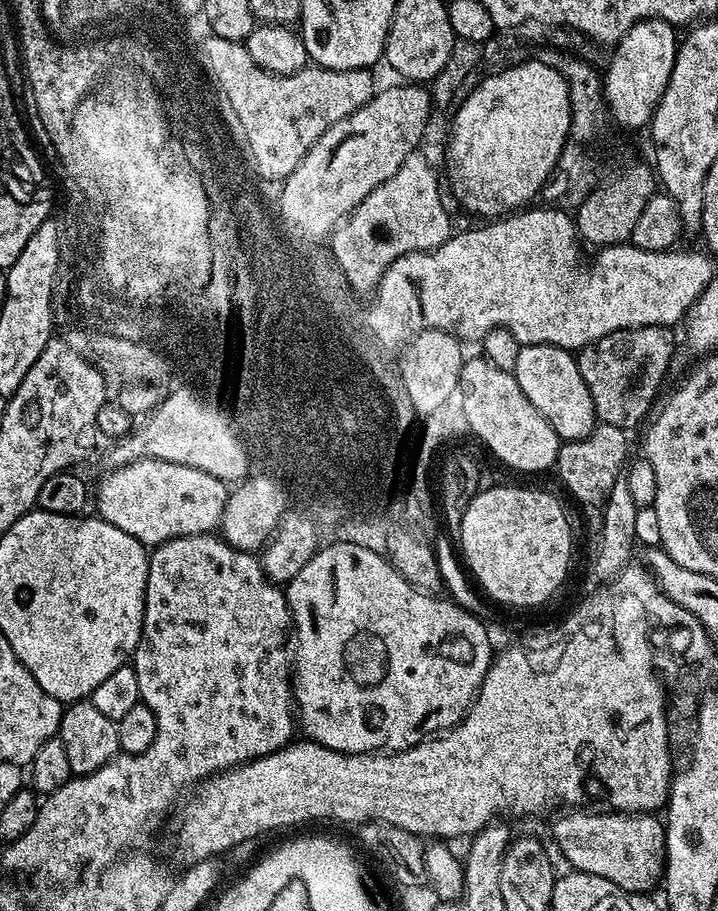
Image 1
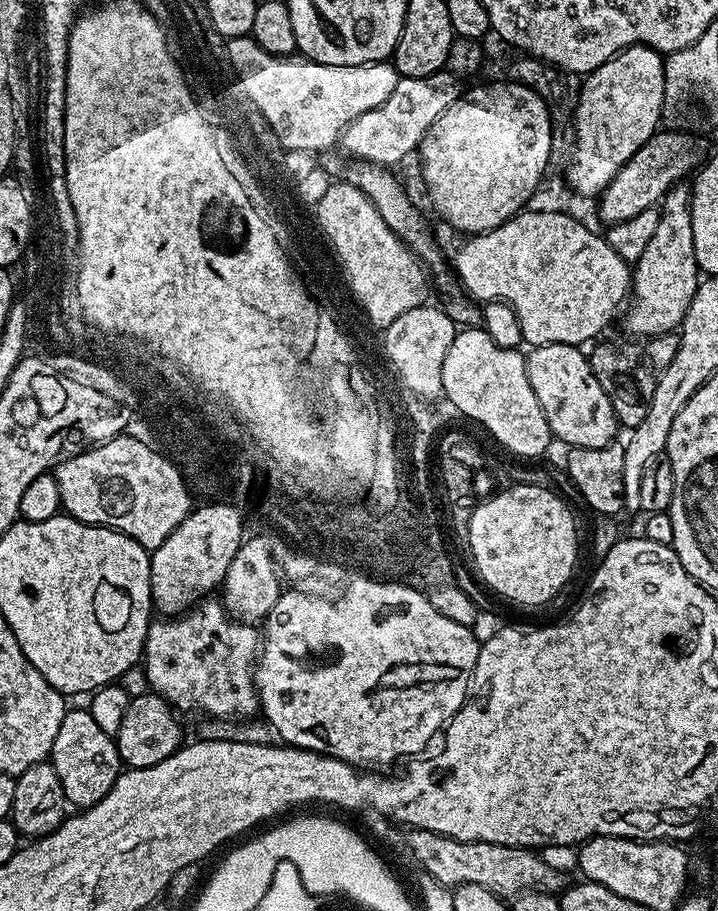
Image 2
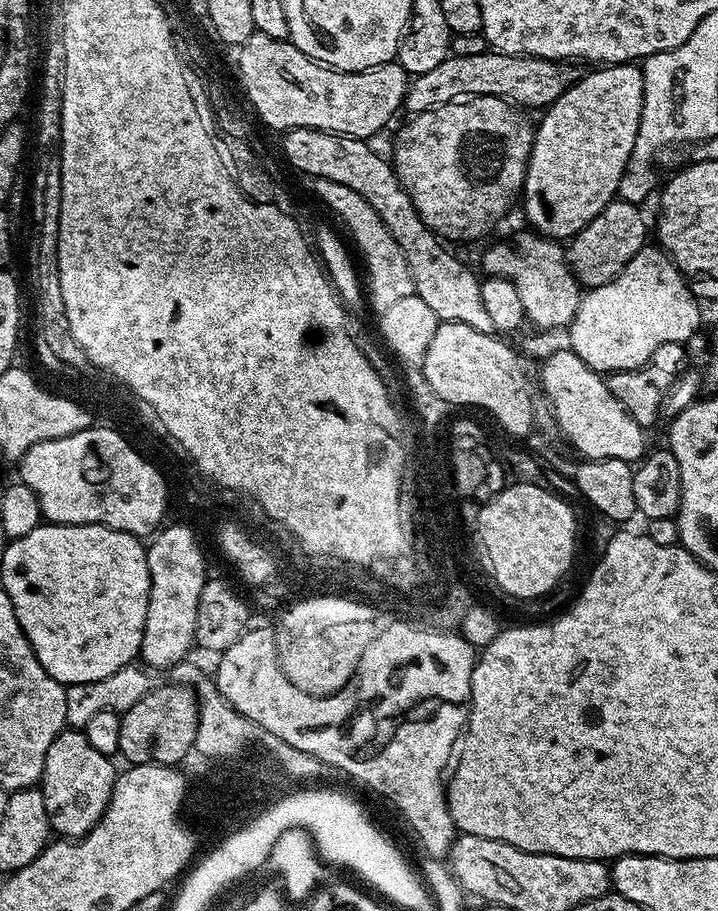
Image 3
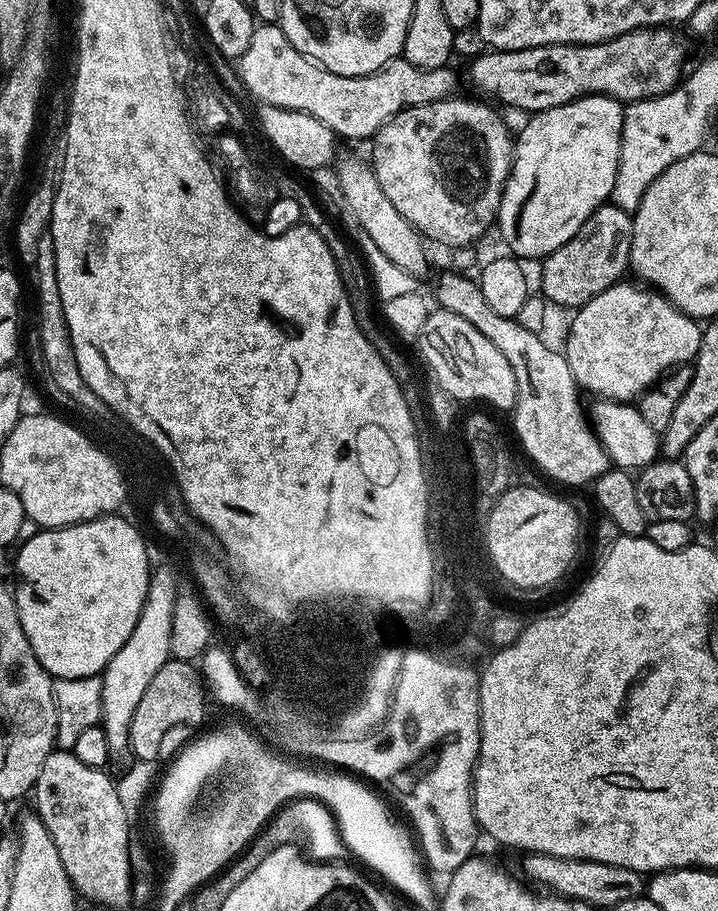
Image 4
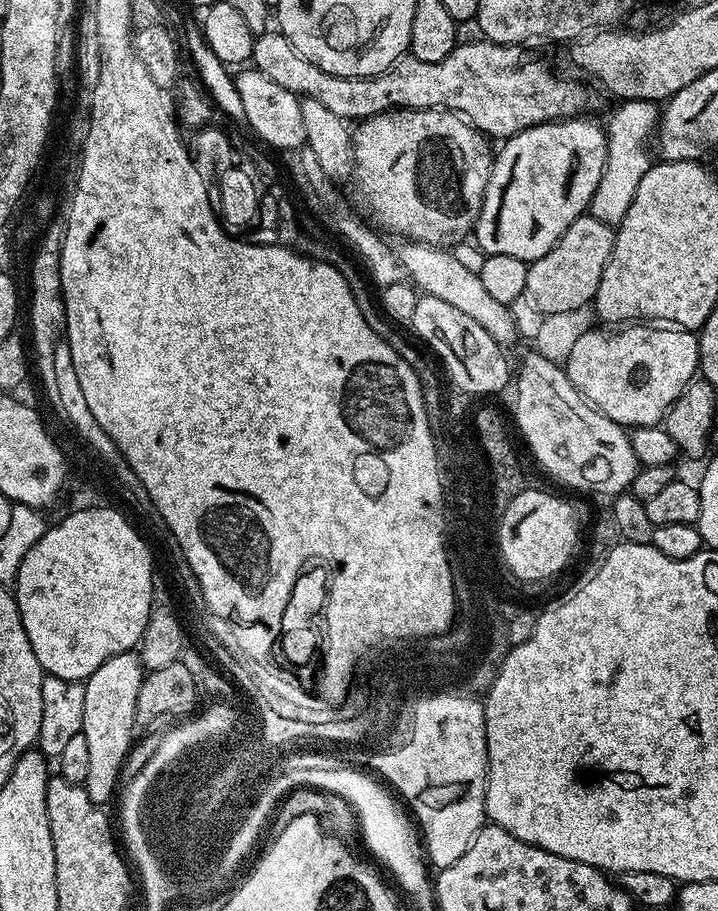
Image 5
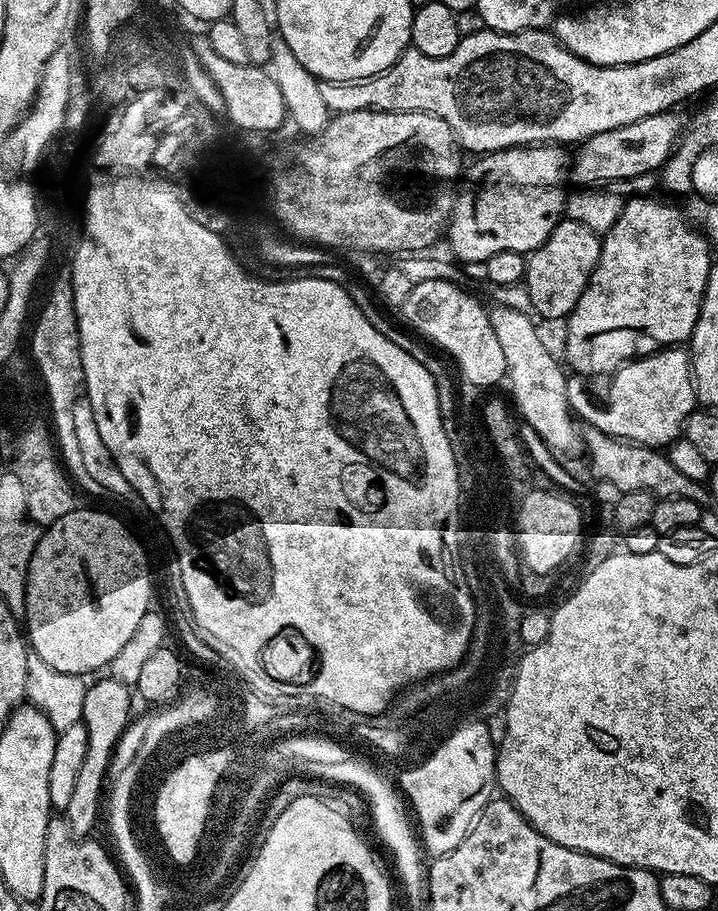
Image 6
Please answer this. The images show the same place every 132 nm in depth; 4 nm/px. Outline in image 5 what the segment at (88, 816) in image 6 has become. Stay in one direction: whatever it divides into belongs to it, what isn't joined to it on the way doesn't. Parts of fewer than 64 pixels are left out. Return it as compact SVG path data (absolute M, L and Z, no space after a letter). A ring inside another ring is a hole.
M135 651L123 652L112 656L94 674L83 681L86 694L83 733L86 747L90 753L90 763L82 787L90 794L95 804L107 805L107 800L117 795L121 783L120 771L124 768L124 759L132 748L132 731L138 728L136 707L138 690L142 686L146 669L140 663Z

